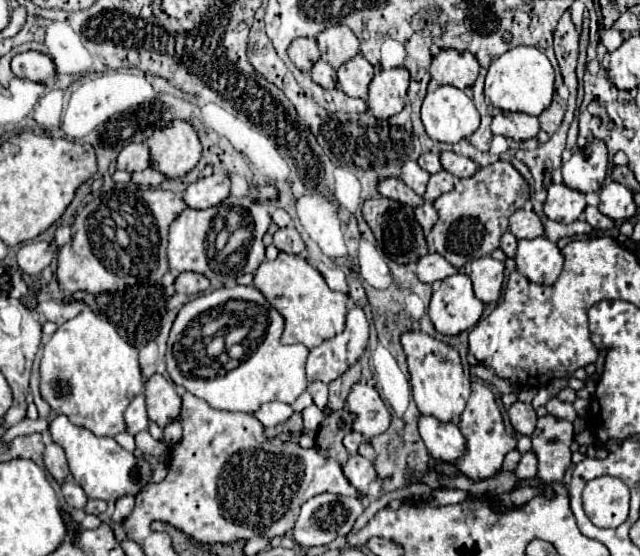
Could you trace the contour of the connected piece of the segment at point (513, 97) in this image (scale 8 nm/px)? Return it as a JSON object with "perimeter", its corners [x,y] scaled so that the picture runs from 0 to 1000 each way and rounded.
{"perimeter":[[[808,83],[783,97],[761,129],[758,144],[758,173],[767,180],[770,191],[792,198],[792,201],[820,201],[827,209],[842,209],[864,180],[867,169],[867,129],[858,104],[827,83]]]}

